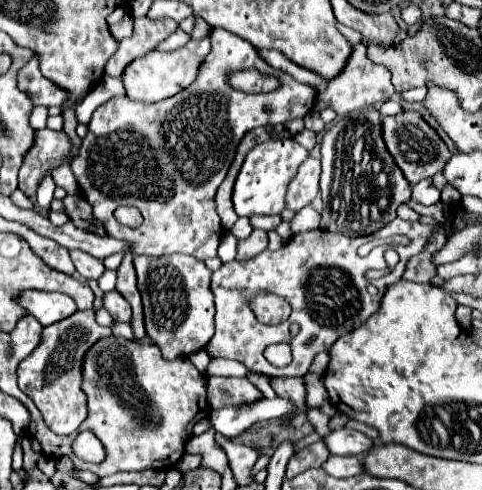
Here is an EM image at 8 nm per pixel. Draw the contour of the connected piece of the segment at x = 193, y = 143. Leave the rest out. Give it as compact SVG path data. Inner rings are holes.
M214 29L210 39L212 51L204 59L196 81L192 81L190 87L182 89L174 97L164 99L156 105L148 105L132 101L126 95L118 95L100 105L92 113L92 121L88 123L88 135L82 141L80 155L72 161L72 171L78 179L84 199L94 209L94 217L106 225L110 237L126 241L130 245L132 255L162 257L172 253L186 253L200 261L214 257L216 247L222 239L222 225L216 213L214 195L228 173L240 139L254 127L280 125L290 119L304 117L314 109L316 89L312 89L312 85L292 79L286 71L274 69L264 63L246 39L236 37L226 29ZM228 69L260 69L262 73L276 75L282 81L282 87L272 93L248 95L226 85ZM122 205L132 205L140 209L144 217L142 227L124 227L114 219L112 213Z

